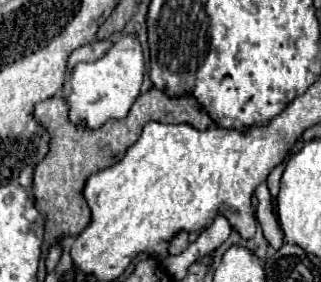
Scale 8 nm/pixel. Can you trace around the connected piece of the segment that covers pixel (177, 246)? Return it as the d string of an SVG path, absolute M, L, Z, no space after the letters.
M180 230L180 232L170 240L168 252L170 252L170 254L182 254L186 248L188 248L188 232L186 232L186 230Z

